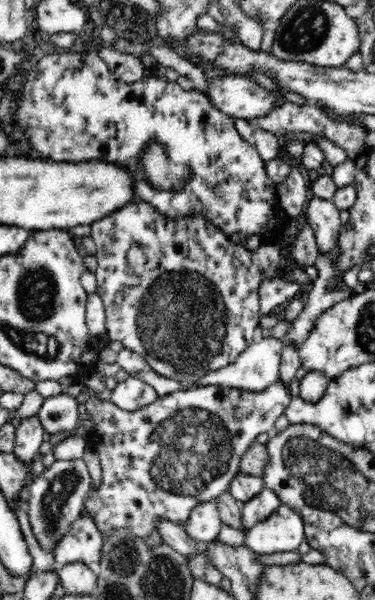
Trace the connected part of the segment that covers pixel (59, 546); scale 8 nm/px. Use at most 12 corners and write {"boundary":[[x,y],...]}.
{"boundary":[[80,513],[52,550],[55,568],[99,560],[102,531]]}

